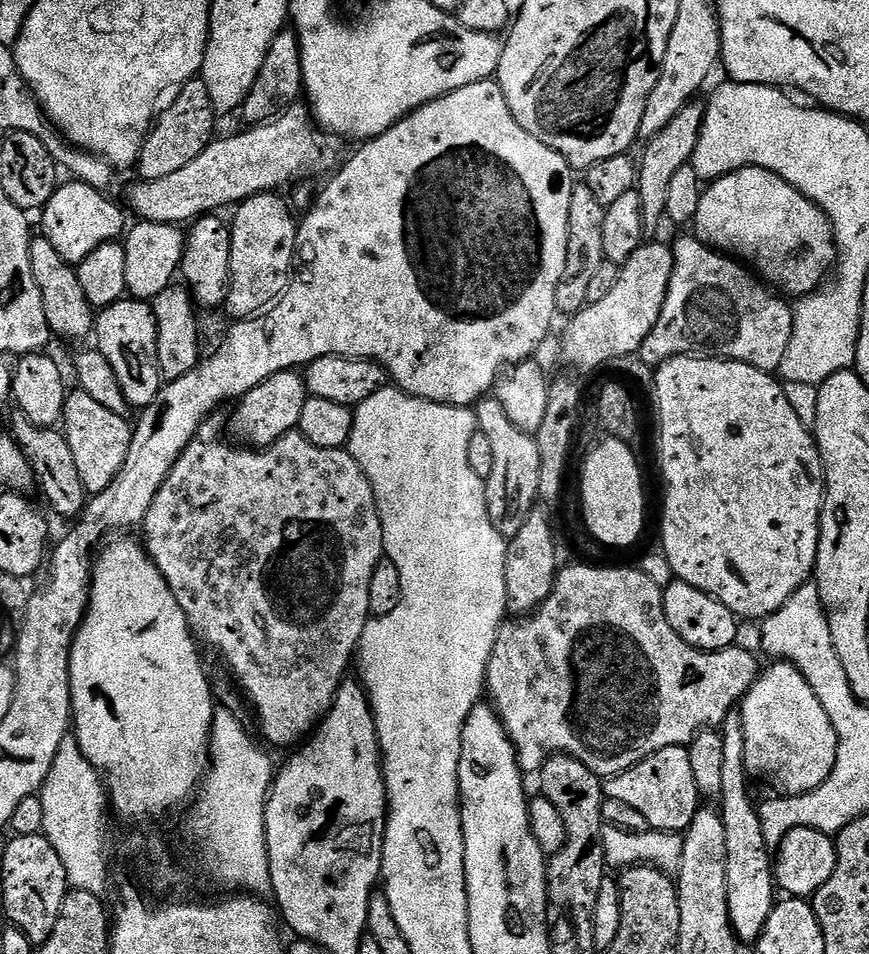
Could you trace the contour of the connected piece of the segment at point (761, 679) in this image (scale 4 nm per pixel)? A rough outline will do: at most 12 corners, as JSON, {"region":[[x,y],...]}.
{"region":[[789,662],[742,701],[746,762],[773,793],[826,782],[834,726]]}

